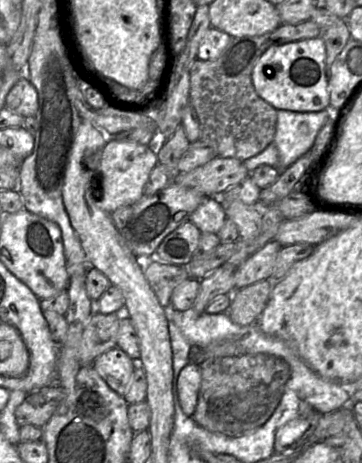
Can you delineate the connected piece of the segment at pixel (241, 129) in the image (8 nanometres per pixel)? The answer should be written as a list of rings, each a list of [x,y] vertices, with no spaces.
[[[307,20],[297,25],[281,24],[272,32],[251,37],[231,37],[230,42],[214,60],[196,59],[190,68],[189,101],[193,105],[200,125],[199,140],[210,142],[217,157],[232,157],[245,161],[261,152],[274,139],[277,109],[263,100],[252,83],[252,69],[259,57],[273,45],[320,37],[322,29],[313,21]]]

